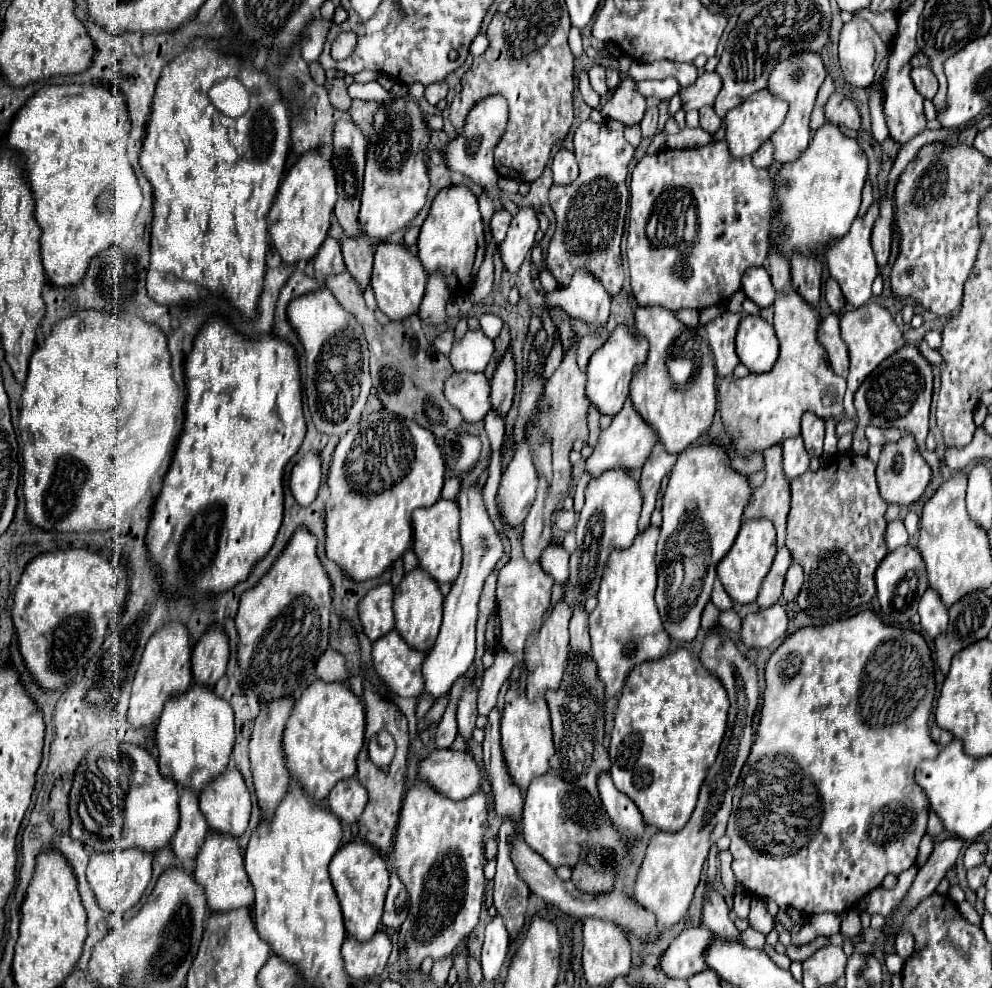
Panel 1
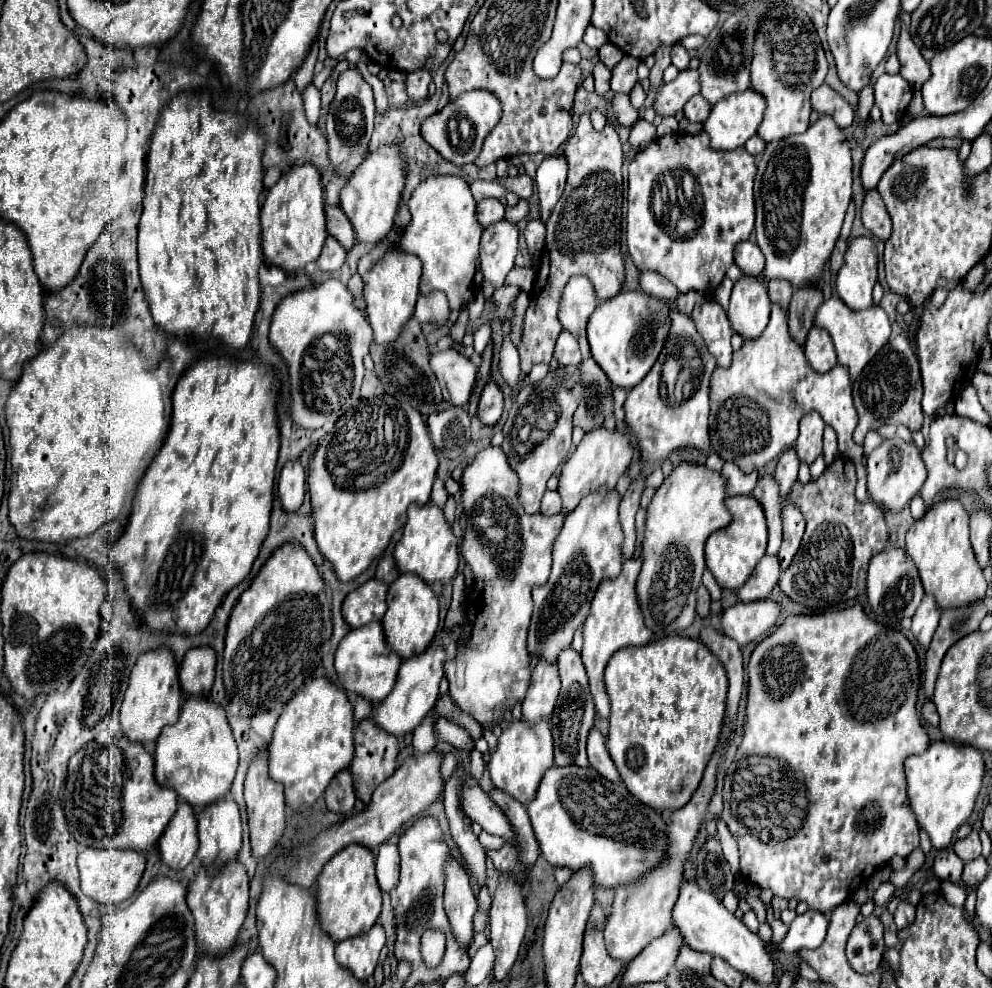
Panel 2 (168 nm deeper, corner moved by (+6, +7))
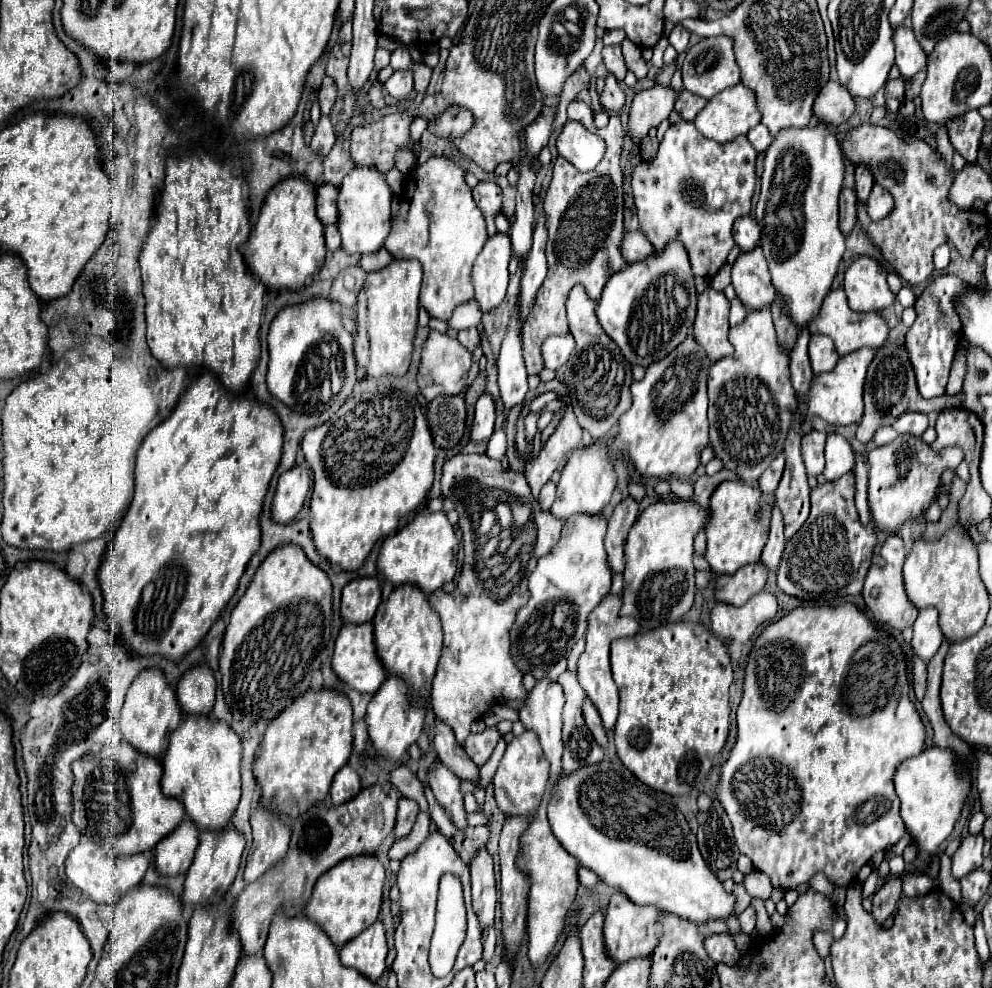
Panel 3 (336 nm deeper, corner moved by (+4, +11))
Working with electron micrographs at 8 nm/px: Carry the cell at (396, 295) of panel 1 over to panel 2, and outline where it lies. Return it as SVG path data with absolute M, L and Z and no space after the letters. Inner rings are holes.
M391 249L377 261L365 275L365 291L363 297L367 301L367 321L373 329L375 343L391 343L397 339L401 327L413 315L413 307L419 295L419 277L421 277L421 261L415 255L401 253L399 249Z

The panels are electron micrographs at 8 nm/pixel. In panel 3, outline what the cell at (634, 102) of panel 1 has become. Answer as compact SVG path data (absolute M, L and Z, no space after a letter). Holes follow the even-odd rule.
M621 45L603 47L603 63L605 63L607 71L615 75L615 79L617 79L617 81L623 81L623 79L625 79L627 65L625 65L623 55L621 55Z

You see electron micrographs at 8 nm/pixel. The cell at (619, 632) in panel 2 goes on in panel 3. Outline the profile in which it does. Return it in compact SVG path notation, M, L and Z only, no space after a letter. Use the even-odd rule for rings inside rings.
M607 595L589 615L589 627L585 633L585 651L579 657L577 663L577 675L581 681L581 687L585 689L587 697L593 701L593 705L597 707L601 719L603 719L603 727L609 731L615 727L617 721L617 713L619 713L619 693L617 693L617 685L611 677L611 663L609 663L609 645L613 639L619 637L631 637L637 633L639 625L637 621L625 621L619 617L619 607L621 607L621 597L615 595Z

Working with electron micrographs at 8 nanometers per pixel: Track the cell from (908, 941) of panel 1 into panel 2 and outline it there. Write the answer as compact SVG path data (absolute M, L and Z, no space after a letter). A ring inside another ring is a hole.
M901 903L895 911L895 925L897 925L897 931L905 929L907 925L911 925L911 921L915 919L915 907L909 905L909 903Z

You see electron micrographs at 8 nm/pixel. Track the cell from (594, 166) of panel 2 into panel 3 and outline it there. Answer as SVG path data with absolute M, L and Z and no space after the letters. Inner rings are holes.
M573 101L567 109L569 121L581 123L591 133L597 133L605 141L605 155L599 165L591 171L581 173L565 157L557 157L553 165L553 179L545 193L545 215L547 215L547 263L549 271L545 283L537 293L535 307L525 323L523 333L523 357L529 375L537 375L545 365L541 357L541 343L549 335L569 333L565 303L573 285L583 285L593 301L599 301L607 279L625 267L621 255L623 239L623 173L621 173L621 145L623 129L617 115L609 117L607 127L597 129L593 125L593 113L585 103Z

